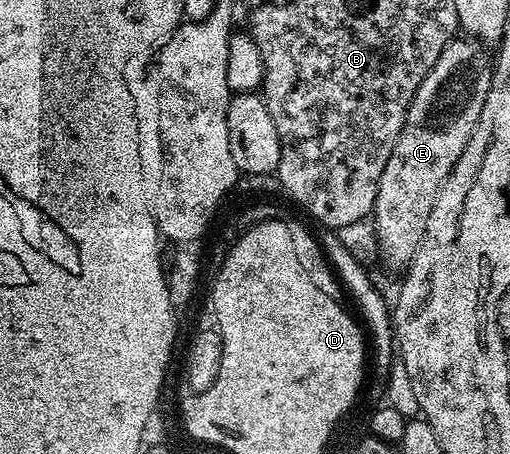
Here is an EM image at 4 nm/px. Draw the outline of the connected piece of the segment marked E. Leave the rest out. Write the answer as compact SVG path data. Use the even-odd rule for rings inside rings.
M455 37L445 46L443 53L439 53L439 61L435 61L431 73L423 77L407 109L399 141L395 141L391 157L387 157L387 169L383 169L383 177L379 177L379 189L371 216L381 259L389 267L404 269L413 260L413 254L419 249L419 241L427 229L427 217L431 217L439 189L459 161L463 149L467 149L467 141L483 113L483 101L487 101L487 93L493 80L491 55L485 51L488 51L486 44L472 37Z

